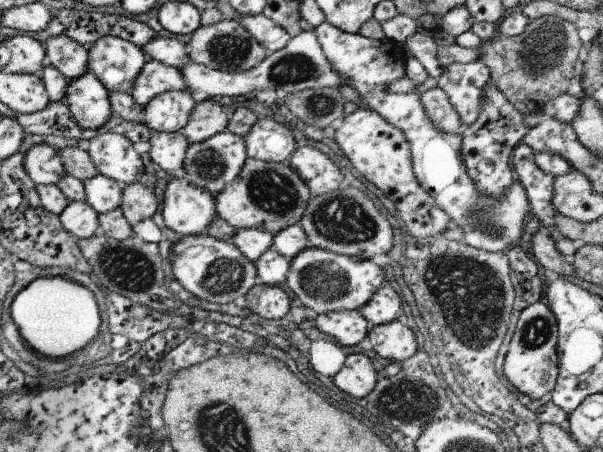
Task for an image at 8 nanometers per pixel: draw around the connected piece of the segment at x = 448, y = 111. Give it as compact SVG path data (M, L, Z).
M439 87L419 95L431 123L443 133L459 134L463 131L462 119Z

